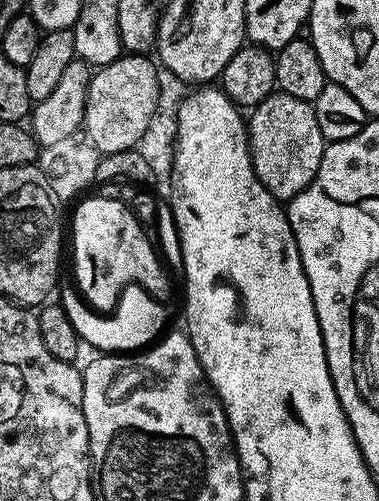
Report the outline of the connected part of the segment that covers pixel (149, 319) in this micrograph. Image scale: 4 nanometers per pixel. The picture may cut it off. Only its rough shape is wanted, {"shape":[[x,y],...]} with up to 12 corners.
{"shape":[[129,285],[110,314],[60,287],[80,339],[104,353],[137,352],[164,331],[154,295]]}

